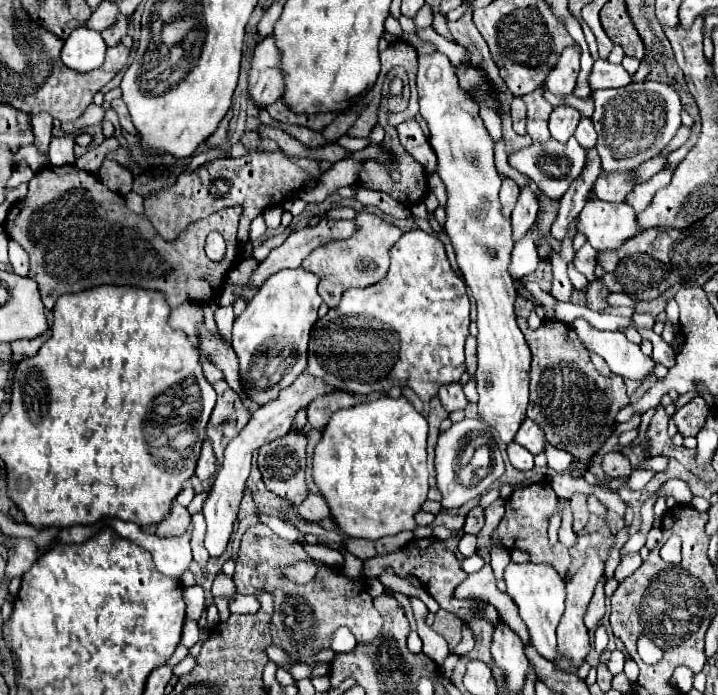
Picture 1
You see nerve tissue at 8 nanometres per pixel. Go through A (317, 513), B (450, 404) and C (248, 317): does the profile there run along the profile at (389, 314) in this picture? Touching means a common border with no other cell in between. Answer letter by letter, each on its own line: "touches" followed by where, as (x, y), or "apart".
A: apart
B: touches (444, 385)
C: touches (308, 345)

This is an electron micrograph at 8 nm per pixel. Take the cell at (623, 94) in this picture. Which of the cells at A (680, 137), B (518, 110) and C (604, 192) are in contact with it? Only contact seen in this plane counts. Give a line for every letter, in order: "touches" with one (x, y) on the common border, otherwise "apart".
A: touches (672, 138)
B: apart
C: touches (616, 172)

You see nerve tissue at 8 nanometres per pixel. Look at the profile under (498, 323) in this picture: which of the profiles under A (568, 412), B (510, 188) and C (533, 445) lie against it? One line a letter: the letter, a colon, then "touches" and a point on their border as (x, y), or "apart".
A: touches (530, 363)
B: touches (499, 199)
C: touches (518, 429)

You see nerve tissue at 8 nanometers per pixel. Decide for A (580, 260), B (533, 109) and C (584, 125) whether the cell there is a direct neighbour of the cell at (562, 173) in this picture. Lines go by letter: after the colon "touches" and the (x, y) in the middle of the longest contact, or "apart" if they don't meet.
A: apart
B: touches (542, 140)
C: touches (579, 142)

